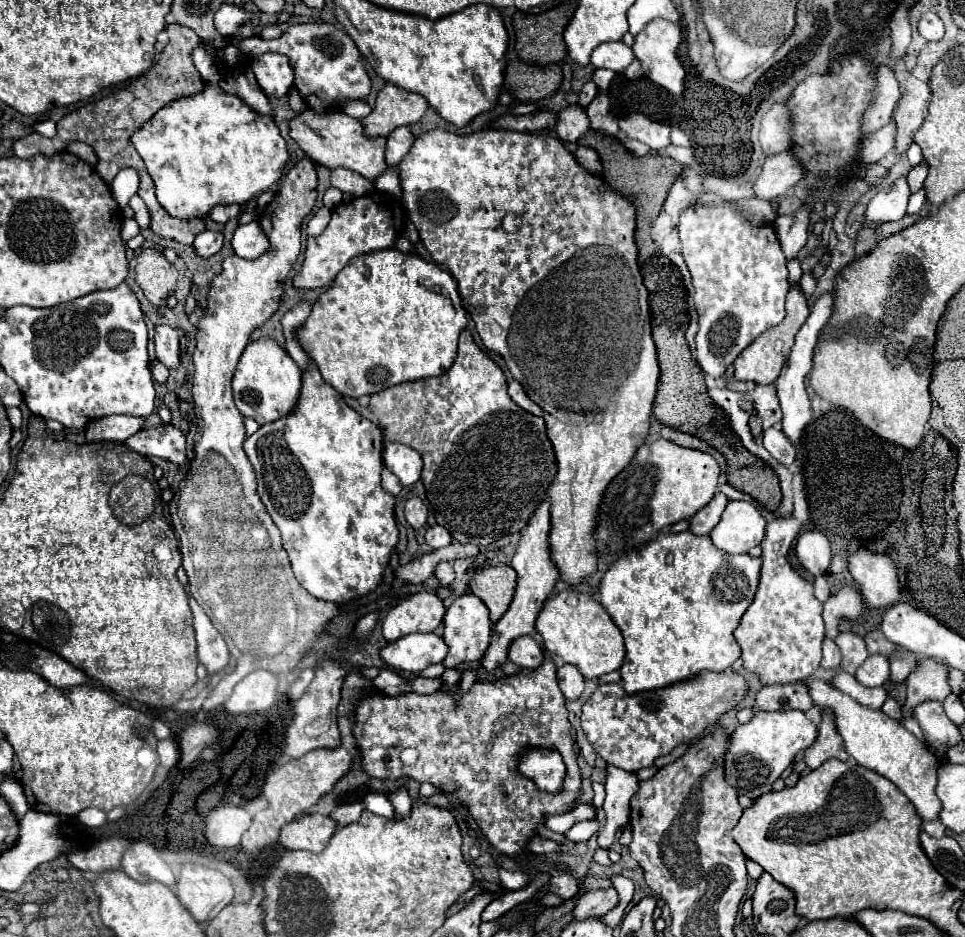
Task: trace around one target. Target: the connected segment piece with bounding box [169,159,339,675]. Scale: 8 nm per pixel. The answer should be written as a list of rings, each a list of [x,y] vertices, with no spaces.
[[[309,159],[299,161],[285,175],[281,189],[275,199],[263,211],[259,225],[269,235],[271,249],[265,257],[257,261],[247,261],[239,257],[227,257],[223,261],[223,271],[217,275],[209,287],[207,295],[207,311],[199,323],[197,333],[197,349],[193,351],[193,403],[197,413],[197,433],[195,433],[195,457],[189,465],[187,477],[179,483],[177,493],[169,503],[171,521],[175,533],[179,537],[179,549],[183,555],[183,567],[189,575],[191,595],[203,607],[213,627],[225,639],[229,653],[237,661],[239,671],[255,671],[267,669],[275,675],[289,673],[297,667],[299,659],[307,645],[313,643],[315,637],[321,635],[327,621],[339,615],[339,607],[335,603],[327,603],[315,599],[307,593],[295,579],[287,551],[281,547],[281,533],[271,521],[267,509],[259,501],[257,481],[253,467],[243,451],[245,441],[245,425],[243,415],[237,411],[231,395],[231,379],[239,357],[249,343],[249,335],[257,325],[263,325],[279,307],[285,295],[283,281],[293,269],[293,263],[299,257],[299,239],[301,239],[301,221],[309,215],[317,199],[317,173]]]

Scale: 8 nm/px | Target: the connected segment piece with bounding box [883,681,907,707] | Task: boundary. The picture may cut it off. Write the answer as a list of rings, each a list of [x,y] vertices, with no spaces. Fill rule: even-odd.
[[[887,681],[883,687],[885,687],[885,691],[887,691],[887,695],[891,695],[901,707],[905,705],[905,683],[907,681],[903,681],[903,683],[893,683],[893,681]]]

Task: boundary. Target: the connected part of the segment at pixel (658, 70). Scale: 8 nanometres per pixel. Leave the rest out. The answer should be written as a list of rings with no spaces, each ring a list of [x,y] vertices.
[[[655,19],[635,37],[635,45],[633,45],[633,53],[641,61],[645,75],[651,77],[657,85],[665,87],[669,93],[681,93],[683,91],[685,71],[683,71],[681,61],[677,57],[679,41],[681,41],[679,23],[671,23],[671,21],[665,21],[665,19]]]

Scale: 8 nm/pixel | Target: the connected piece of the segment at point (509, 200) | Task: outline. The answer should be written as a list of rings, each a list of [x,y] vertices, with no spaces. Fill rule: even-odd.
[[[433,129],[415,139],[407,157],[399,163],[403,201],[409,209],[409,217],[419,231],[419,237],[425,249],[431,253],[435,263],[445,263],[449,273],[457,281],[459,295],[463,299],[463,307],[469,311],[471,319],[477,325],[477,333],[481,335],[483,345],[489,351],[499,353],[513,379],[517,379],[525,393],[543,409],[543,419],[547,423],[547,435],[553,443],[553,453],[557,459],[557,475],[551,483],[547,495],[551,501],[551,531],[549,531],[549,551],[551,561],[559,571],[559,579],[567,585],[585,583],[597,571],[597,541],[593,539],[593,531],[597,531],[597,507],[601,505],[601,495],[605,495],[605,487],[631,463],[639,445],[643,445],[649,433],[651,409],[655,391],[659,385],[659,361],[657,349],[651,337],[651,315],[649,315],[649,293],[643,285],[643,277],[639,273],[637,261],[637,245],[635,245],[635,207],[633,203],[611,189],[609,183],[601,175],[587,173],[571,151],[565,149],[563,141],[549,133],[519,133],[519,131],[499,131],[499,129],[483,129],[473,135],[455,135],[443,129]],[[505,215],[517,215],[521,225],[517,231],[509,233],[503,229]]]

